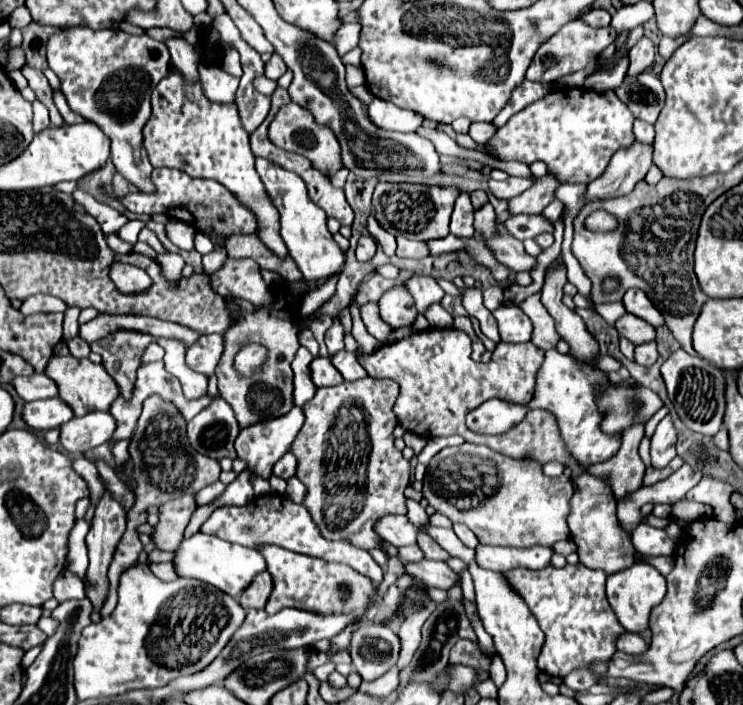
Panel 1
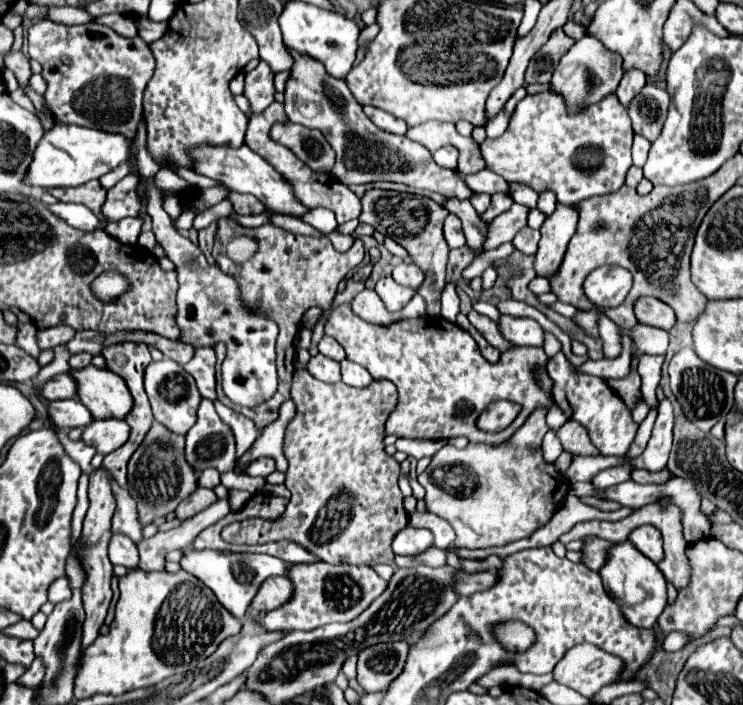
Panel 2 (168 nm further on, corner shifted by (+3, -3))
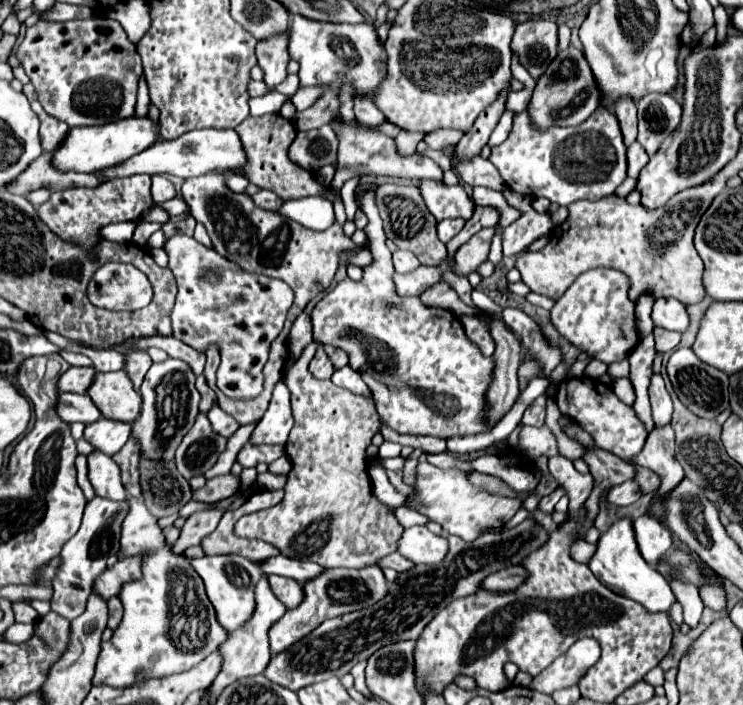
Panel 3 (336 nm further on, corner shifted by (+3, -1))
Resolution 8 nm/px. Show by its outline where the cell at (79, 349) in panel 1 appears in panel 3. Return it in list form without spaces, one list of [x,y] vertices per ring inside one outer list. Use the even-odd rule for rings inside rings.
[[[62,350],[62,352],[60,352],[60,356],[62,356],[64,360],[68,360],[68,364],[70,364],[70,366],[90,366],[90,364],[92,364],[92,360],[90,360],[88,356],[78,354],[78,352]]]

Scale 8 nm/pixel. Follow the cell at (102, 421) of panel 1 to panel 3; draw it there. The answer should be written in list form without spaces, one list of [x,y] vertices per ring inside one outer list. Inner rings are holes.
[[[100,418],[98,422],[86,426],[84,440],[88,440],[96,450],[112,456],[128,442],[130,434],[132,434],[132,424]]]

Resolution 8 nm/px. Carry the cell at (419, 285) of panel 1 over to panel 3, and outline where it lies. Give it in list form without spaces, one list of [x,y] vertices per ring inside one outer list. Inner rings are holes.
[[[398,250],[398,252],[394,252],[392,258],[394,258],[394,270],[400,274],[408,274],[408,272],[416,270],[416,266],[420,266],[420,260],[408,250]]]

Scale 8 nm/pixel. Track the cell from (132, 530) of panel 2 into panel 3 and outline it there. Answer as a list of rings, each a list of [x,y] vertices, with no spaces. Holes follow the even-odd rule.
[[[128,498],[128,504],[130,510],[122,526],[120,552],[122,556],[134,556],[140,552],[146,552],[148,556],[144,558],[146,564],[142,568],[142,578],[126,582],[118,594],[124,606],[124,618],[114,630],[114,636],[108,642],[102,642],[92,680],[94,686],[106,684],[112,688],[128,688],[148,678],[162,678],[190,670],[218,650],[220,642],[228,638],[228,632],[220,628],[214,614],[216,610],[206,596],[202,578],[182,554],[174,556],[170,552],[156,518],[148,512],[144,502],[140,498]]]

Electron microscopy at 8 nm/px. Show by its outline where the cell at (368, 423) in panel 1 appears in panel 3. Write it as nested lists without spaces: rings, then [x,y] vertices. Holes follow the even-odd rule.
[[[312,342],[286,370],[294,414],[294,428],[284,446],[292,462],[286,496],[274,508],[242,516],[234,530],[240,538],[270,542],[284,556],[310,560],[322,568],[364,568],[394,552],[404,532],[394,510],[374,496],[368,478],[366,448],[380,430],[380,416],[374,398],[360,398],[330,380],[312,376],[308,364],[316,348],[318,344]]]

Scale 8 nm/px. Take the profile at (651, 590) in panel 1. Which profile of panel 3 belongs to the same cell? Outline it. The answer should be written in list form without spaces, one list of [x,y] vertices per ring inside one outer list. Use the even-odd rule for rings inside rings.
[[[628,518],[618,520],[616,524],[612,524],[600,536],[596,554],[590,560],[590,570],[608,588],[612,588],[614,592],[618,592],[618,594],[622,594],[622,596],[626,596],[626,598],[642,604],[652,614],[656,614],[656,612],[668,612],[668,608],[676,600],[674,594],[672,594],[672,590],[670,590],[670,584],[666,582],[666,578],[658,570],[654,570],[652,566],[648,566],[644,562],[644,558],[640,556],[638,544],[634,540],[632,522]]]

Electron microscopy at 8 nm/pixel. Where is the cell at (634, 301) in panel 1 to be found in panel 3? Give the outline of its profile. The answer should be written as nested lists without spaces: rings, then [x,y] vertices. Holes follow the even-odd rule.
[[[660,298],[654,302],[652,308],[654,326],[684,332],[688,328],[688,314],[686,308],[676,298]]]

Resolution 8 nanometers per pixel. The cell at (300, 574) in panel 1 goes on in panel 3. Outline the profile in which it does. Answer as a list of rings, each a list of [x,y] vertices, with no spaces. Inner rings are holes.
[[[366,566],[360,570],[354,568],[326,568],[320,576],[308,580],[304,584],[304,600],[296,610],[286,610],[286,614],[280,618],[280,622],[272,624],[272,630],[268,632],[270,636],[270,650],[272,652],[282,652],[306,634],[310,634],[314,628],[318,628],[324,620],[342,616],[354,610],[368,608],[382,600],[388,592],[386,578],[378,566]]]

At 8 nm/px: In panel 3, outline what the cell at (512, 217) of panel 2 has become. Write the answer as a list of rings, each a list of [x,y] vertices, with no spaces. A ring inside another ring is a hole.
[[[500,224],[484,228],[484,230],[480,230],[480,234],[476,234],[464,246],[458,248],[458,252],[454,256],[454,260],[456,260],[456,268],[454,270],[458,274],[466,274],[468,276],[470,272],[474,272],[488,258],[490,244],[492,244],[492,238],[494,238],[498,228],[500,228]]]

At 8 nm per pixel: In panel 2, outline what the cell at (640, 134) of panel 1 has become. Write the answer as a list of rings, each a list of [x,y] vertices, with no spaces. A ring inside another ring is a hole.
[[[634,136],[634,144],[632,144],[632,160],[634,160],[634,166],[642,168],[646,164],[648,150],[650,150],[650,142],[644,140],[642,136]]]

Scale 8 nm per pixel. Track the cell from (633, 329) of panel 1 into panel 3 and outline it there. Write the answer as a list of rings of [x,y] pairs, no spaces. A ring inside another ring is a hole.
[[[654,328],[654,340],[656,340],[656,352],[670,352],[680,344],[680,334],[670,332],[664,328]]]

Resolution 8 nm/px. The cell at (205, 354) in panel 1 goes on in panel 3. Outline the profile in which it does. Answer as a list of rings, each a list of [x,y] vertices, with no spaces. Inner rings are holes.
[[[198,376],[198,378],[196,378],[196,388],[198,388],[200,396],[202,396],[202,400],[200,400],[200,412],[208,412],[208,410],[216,404],[216,394],[214,394],[214,390],[208,386],[208,382],[206,382],[204,376]]]

